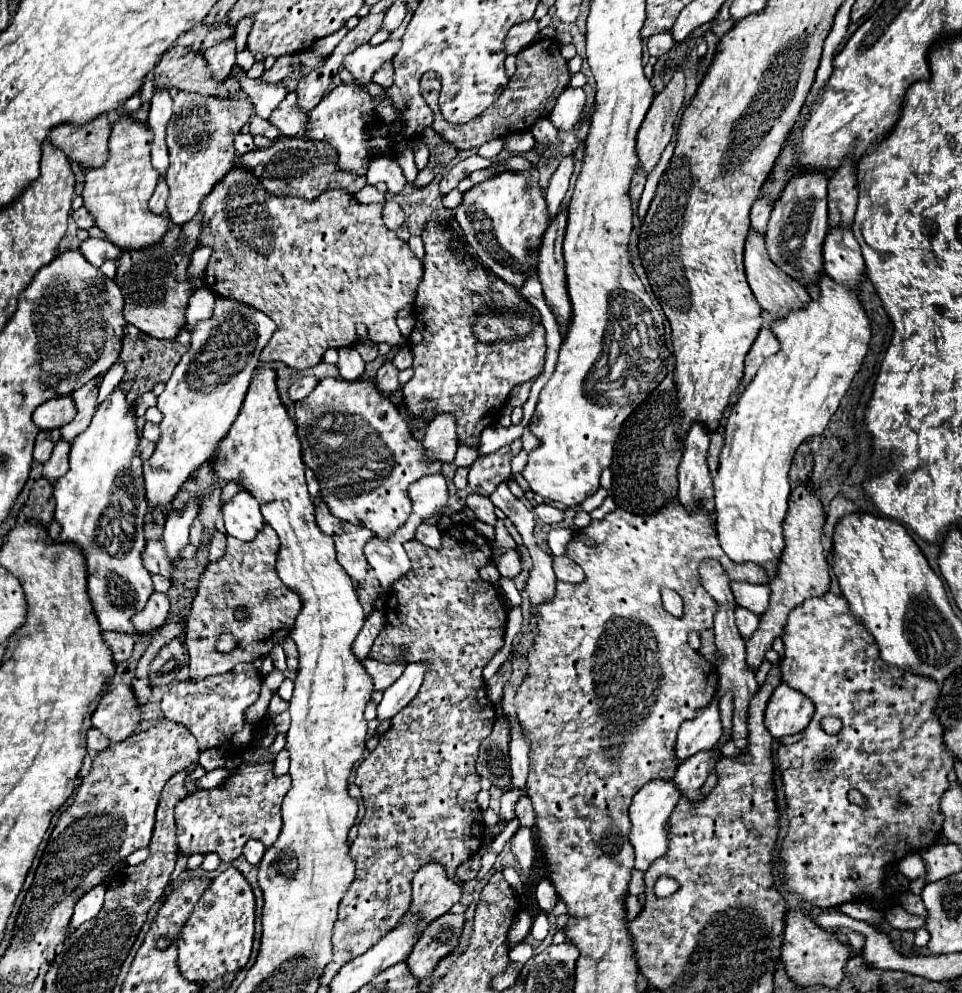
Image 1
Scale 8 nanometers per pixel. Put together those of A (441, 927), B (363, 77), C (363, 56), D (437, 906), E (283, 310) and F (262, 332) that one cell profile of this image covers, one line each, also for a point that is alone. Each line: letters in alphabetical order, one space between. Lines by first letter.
A
B C
D
E
F

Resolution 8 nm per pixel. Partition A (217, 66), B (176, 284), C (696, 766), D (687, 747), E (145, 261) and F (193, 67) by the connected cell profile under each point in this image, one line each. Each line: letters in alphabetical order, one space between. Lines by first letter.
A
B E
C
D
F

